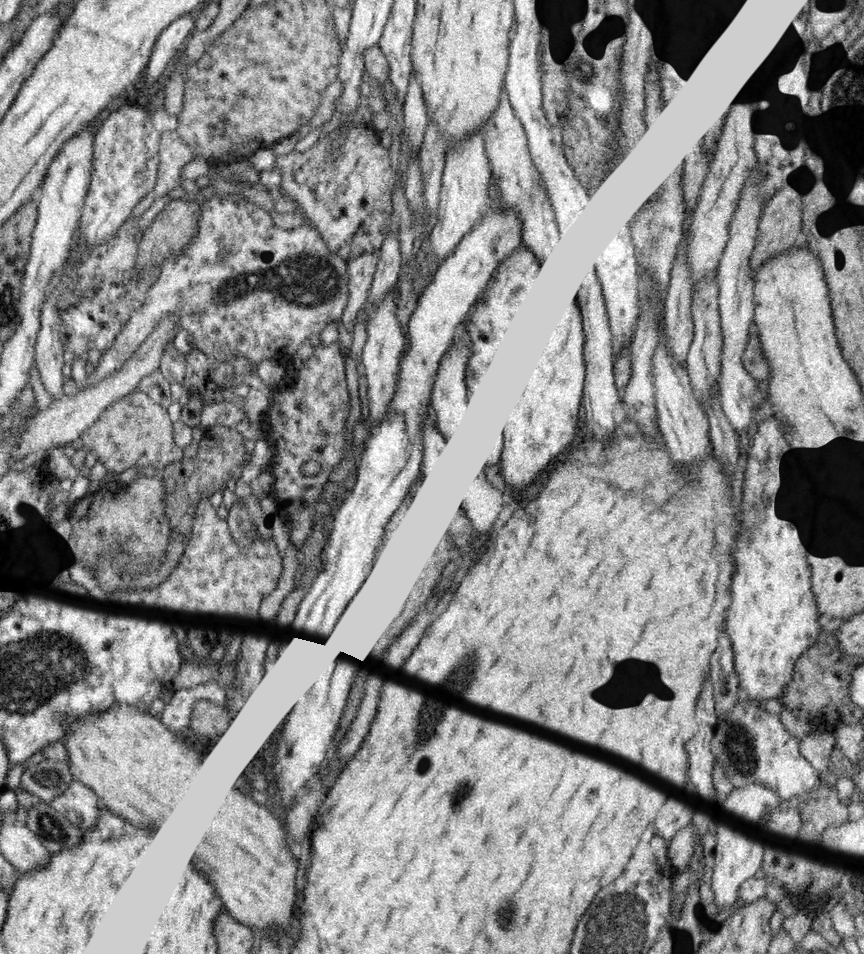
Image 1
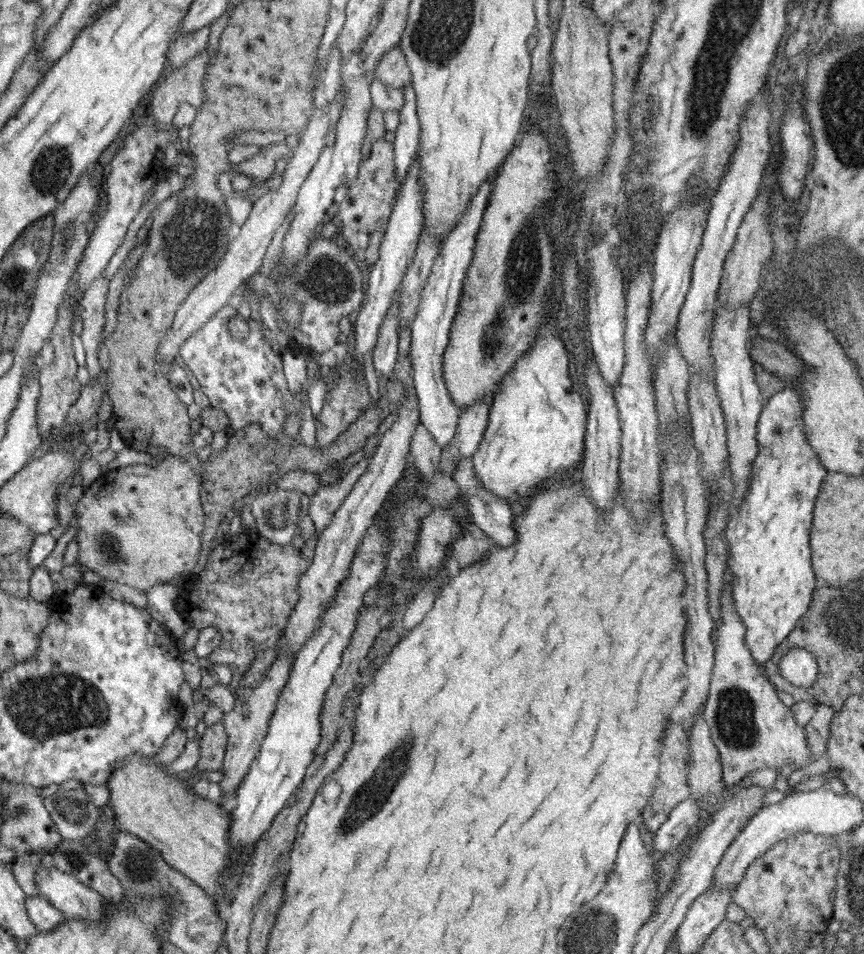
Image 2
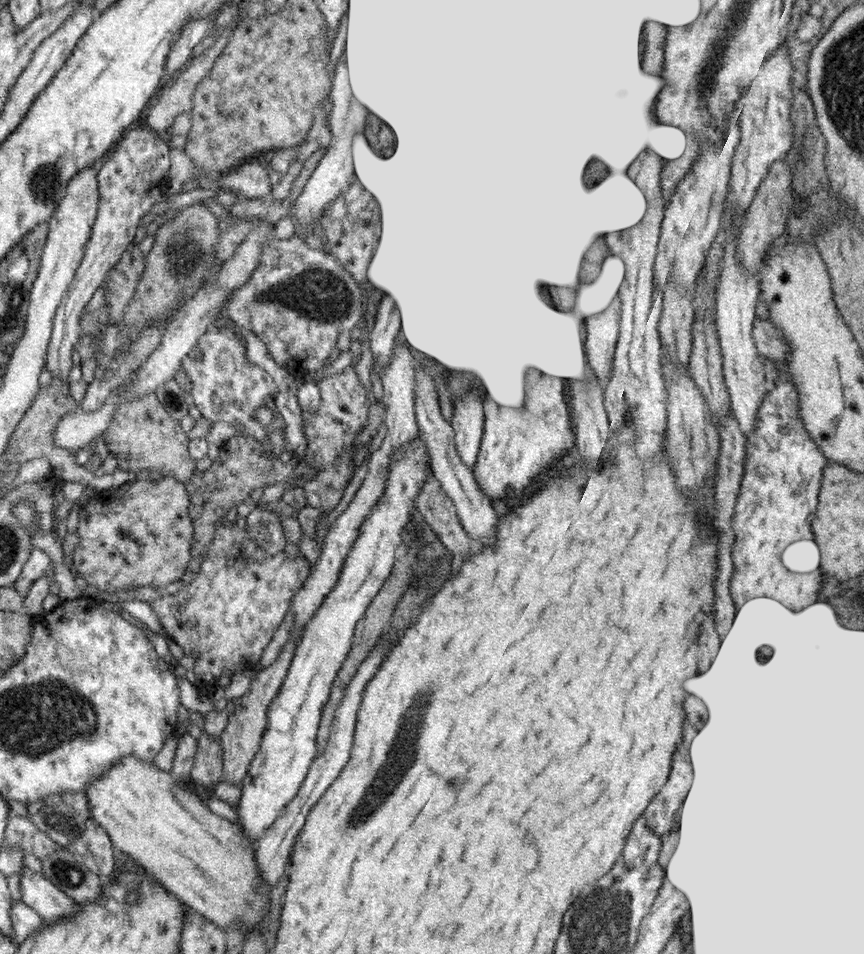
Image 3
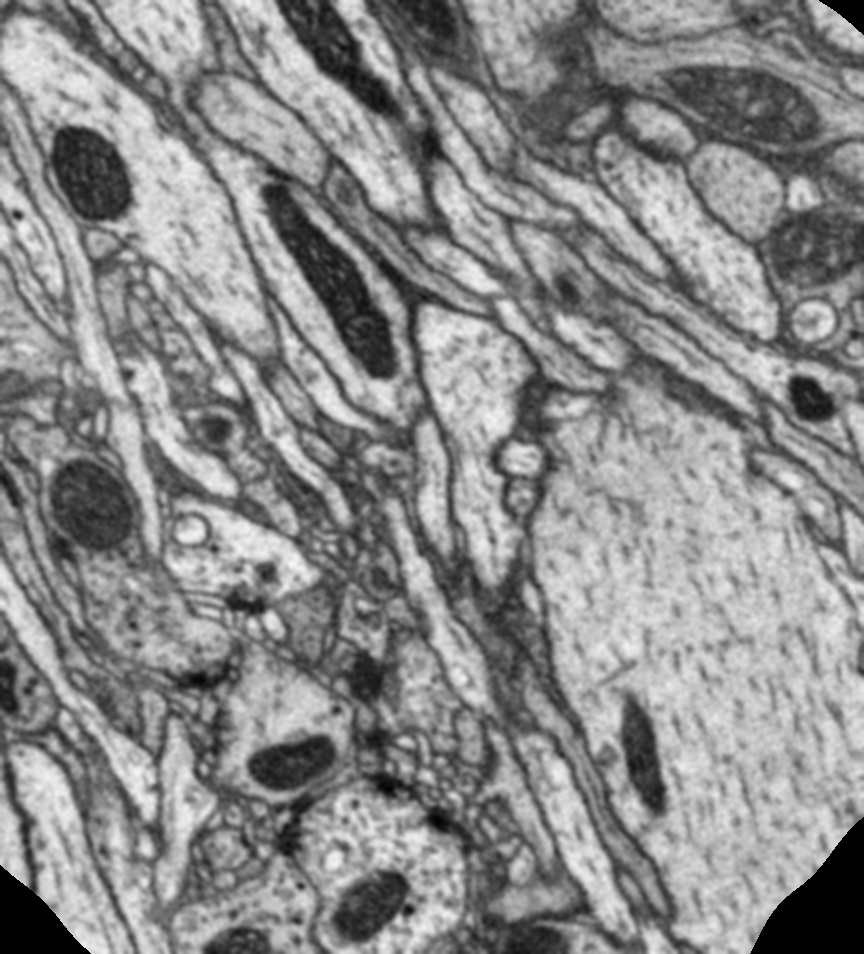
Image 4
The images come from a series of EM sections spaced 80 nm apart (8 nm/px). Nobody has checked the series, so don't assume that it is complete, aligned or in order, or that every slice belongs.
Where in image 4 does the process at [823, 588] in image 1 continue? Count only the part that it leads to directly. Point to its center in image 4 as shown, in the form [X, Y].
[743, 190]

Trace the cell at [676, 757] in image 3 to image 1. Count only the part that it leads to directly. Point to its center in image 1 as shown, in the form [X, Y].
[677, 811]

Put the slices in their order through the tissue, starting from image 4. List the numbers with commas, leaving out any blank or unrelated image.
4, 2, 3, 1

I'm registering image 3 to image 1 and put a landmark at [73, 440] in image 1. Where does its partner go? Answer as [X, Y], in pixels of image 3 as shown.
[85, 447]

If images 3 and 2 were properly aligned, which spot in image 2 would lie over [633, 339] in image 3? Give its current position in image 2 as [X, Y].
[640, 325]

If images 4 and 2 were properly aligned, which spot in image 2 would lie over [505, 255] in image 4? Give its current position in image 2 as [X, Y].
[648, 389]

